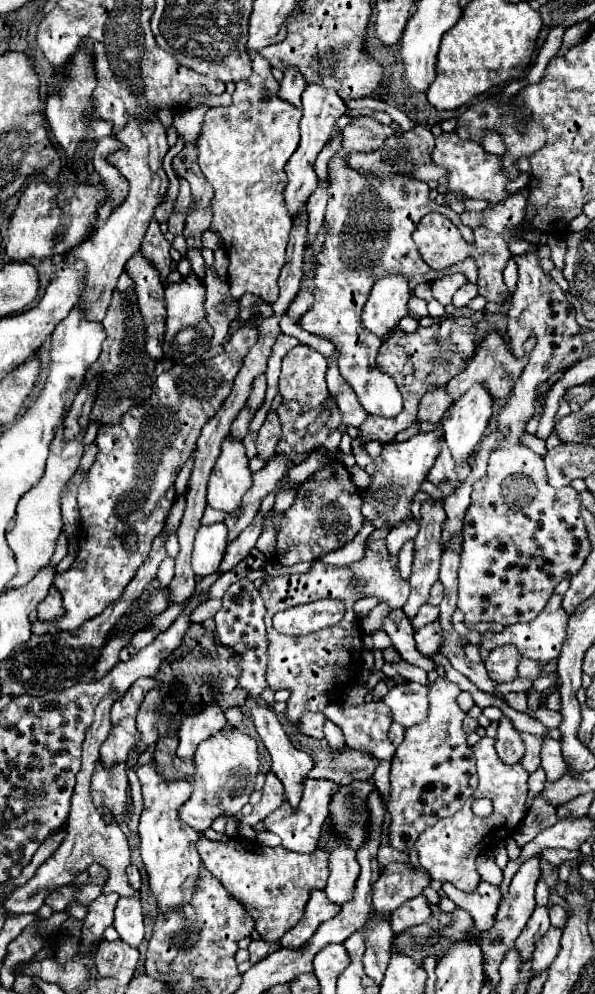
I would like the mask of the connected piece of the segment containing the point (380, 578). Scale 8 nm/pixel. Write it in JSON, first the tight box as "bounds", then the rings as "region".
{"bounds":[349,540,409,610],"region":[[[385,540],[367,542],[367,554],[363,560],[349,566],[357,578],[357,588],[363,596],[375,596],[379,602],[387,602],[391,610],[403,608],[409,596],[409,582],[393,570]]]}

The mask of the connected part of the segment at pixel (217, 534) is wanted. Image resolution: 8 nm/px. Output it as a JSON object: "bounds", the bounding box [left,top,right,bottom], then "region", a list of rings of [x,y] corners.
{"bounds":[193,522,227,576],"region":[[[223,522],[211,526],[199,526],[195,534],[193,550],[193,570],[197,576],[207,576],[217,572],[223,552],[227,546],[227,526]]]}

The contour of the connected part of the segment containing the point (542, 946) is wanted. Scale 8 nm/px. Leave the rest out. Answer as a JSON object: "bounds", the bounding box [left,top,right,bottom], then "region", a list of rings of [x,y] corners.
{"bounds":[531,928,561,978],"region":[[[549,928],[547,934],[535,944],[533,952],[533,964],[531,964],[531,978],[537,976],[539,972],[547,970],[549,964],[555,960],[559,952],[559,940],[561,940],[561,930],[559,928]]]}

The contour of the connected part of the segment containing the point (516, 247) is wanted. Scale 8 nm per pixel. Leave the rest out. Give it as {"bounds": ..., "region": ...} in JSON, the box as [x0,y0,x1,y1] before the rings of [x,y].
{"bounds":[509,240,536,256],"region":[[[513,240],[509,242],[509,250],[513,256],[525,254],[529,250],[535,250],[536,246],[525,240]]]}

